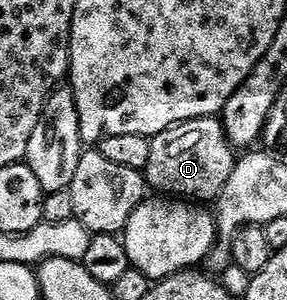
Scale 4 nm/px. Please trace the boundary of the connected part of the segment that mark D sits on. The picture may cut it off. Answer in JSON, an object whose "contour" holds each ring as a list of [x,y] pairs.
{"contour":[[[204,117],[202,120],[190,120],[180,127],[181,133],[184,133],[172,140],[163,136],[153,138],[150,149],[150,163],[144,170],[145,182],[152,190],[156,189],[157,194],[183,199],[194,203],[206,203],[202,201],[215,202],[224,189],[226,183],[233,174],[233,167],[236,162],[236,153],[234,147],[229,143],[225,135],[223,122],[219,118]]]}

